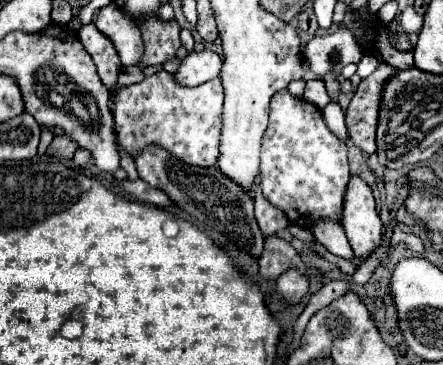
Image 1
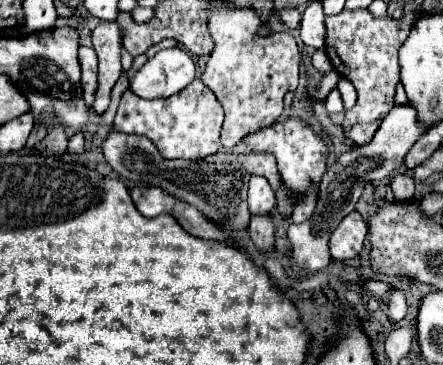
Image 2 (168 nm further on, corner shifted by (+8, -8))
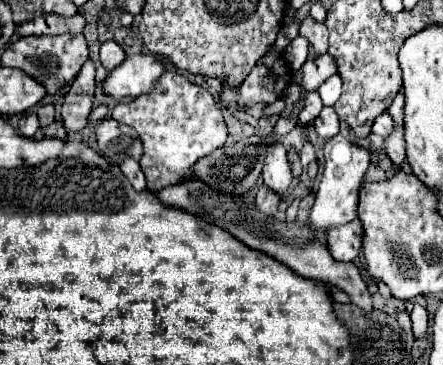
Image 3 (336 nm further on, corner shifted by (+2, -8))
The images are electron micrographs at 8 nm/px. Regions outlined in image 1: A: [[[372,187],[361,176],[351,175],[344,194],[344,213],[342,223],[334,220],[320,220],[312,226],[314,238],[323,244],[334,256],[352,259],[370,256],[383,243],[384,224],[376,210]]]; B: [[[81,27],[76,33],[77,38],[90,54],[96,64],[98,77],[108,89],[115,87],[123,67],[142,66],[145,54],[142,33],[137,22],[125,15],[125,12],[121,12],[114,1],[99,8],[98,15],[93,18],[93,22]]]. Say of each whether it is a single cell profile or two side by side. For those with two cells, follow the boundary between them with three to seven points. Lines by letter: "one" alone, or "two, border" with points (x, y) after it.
A: two, border (341, 223), (345, 237), (355, 256)
B: two, border (93, 21), (113, 44), (122, 67)

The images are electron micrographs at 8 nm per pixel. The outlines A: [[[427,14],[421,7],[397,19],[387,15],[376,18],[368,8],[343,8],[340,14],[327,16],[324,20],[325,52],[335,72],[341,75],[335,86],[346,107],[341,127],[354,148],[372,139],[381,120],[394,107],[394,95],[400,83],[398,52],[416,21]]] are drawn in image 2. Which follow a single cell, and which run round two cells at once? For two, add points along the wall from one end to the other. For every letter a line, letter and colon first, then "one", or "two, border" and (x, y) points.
A: two, border (341, 77), (345, 77), (351, 83), (356, 93), (354, 105), (346, 108)

